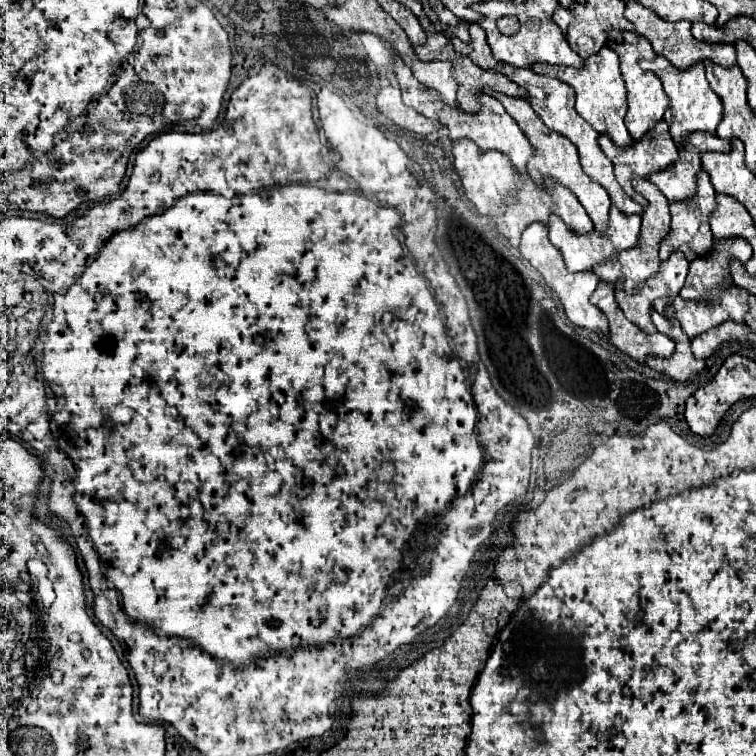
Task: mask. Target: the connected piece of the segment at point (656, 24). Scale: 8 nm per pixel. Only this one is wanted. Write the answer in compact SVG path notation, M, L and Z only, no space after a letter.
M627 2L625 18L629 22L633 22L635 34L637 36L645 36L651 42L655 54L665 56L675 68L689 68L689 66L693 66L697 62L703 62L705 58L709 58L711 62L721 64L721 66L733 66L737 62L735 60L735 48L733 48L733 44L709 44L709 42L695 40L693 34L691 34L691 24L687 20L667 22L667 20L659 18L653 10L643 8L639 2Z

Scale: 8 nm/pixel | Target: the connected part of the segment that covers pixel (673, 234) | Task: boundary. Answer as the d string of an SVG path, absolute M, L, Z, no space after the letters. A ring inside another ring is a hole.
M699 170L697 172L697 190L695 190L693 198L669 204L671 230L659 244L659 258L665 260L665 256L669 256L673 250L681 250L685 254L685 258L691 262L691 260L703 256L705 252L709 252L709 248L713 246L713 234L711 234L711 228L709 228L709 216L711 216L715 206L717 206L715 188L713 188L713 184L709 180L709 174L705 170Z

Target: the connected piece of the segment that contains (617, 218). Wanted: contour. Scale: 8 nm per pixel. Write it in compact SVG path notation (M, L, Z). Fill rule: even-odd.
M613 204L609 208L609 222L607 222L607 230L605 232L593 230L591 234L577 234L577 232L569 230L567 224L561 218L557 218L555 214L549 216L549 240L551 240L551 244L555 248L561 250L569 272L591 270L597 262L605 262L611 254L619 254L623 250L633 248L637 244L637 240L639 240L639 230L641 230L641 216L637 216L637 214L631 214L631 216L623 214Z

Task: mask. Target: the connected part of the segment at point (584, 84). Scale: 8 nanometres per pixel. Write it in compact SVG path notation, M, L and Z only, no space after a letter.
M603 46L597 54L585 58L581 68L571 68L571 66L551 66L545 62L535 62L531 66L533 72L537 74L547 74L553 78L559 78L563 82L567 82L569 86L575 88L577 94L577 112L599 132L599 134L607 134L613 142L617 142L617 146L625 146L631 144L633 140L629 138L629 130L623 124L623 116L627 112L627 100L625 100L625 82L621 80L621 72L619 72L619 58L617 52L609 46Z

